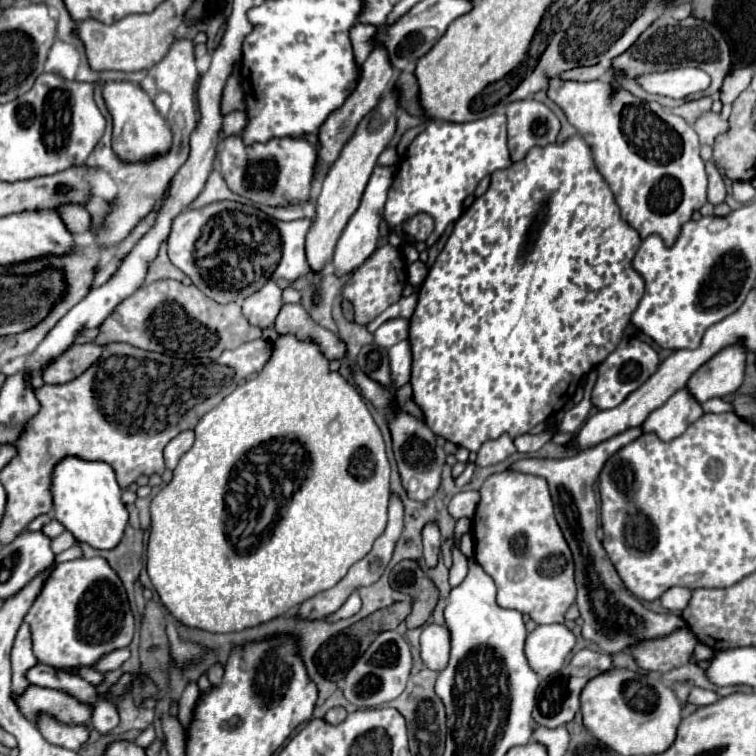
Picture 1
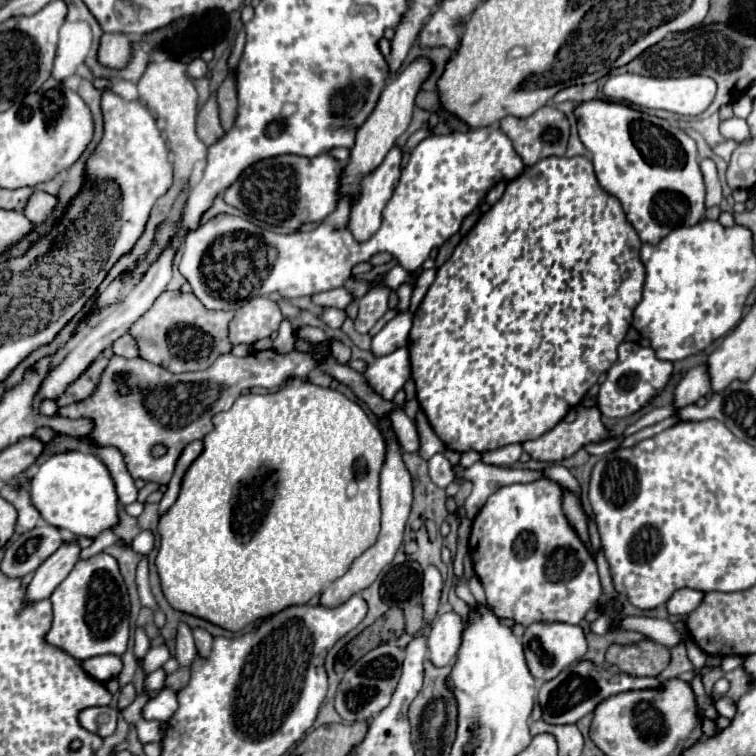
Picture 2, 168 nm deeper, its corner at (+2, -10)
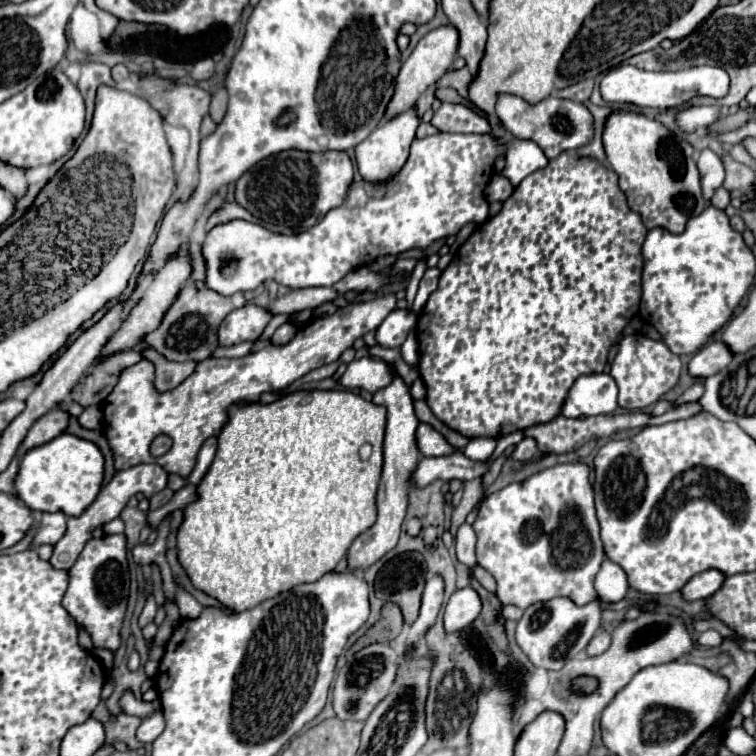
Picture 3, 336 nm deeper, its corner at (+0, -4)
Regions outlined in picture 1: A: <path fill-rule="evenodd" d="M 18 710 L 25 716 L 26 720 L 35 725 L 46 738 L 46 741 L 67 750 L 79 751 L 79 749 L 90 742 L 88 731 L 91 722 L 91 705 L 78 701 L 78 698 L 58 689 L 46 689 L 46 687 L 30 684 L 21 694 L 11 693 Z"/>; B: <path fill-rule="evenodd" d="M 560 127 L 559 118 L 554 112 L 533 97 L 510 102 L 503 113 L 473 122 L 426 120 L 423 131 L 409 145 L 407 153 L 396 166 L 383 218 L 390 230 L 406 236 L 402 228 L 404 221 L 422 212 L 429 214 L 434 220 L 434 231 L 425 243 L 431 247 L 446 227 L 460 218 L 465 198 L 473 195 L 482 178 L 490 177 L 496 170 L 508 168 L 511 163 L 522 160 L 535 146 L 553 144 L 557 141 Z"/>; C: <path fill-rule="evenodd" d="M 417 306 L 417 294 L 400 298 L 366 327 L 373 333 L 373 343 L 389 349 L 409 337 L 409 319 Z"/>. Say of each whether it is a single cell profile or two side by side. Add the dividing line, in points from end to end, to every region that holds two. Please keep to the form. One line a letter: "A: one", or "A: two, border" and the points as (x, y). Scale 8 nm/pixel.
A: two, border (34, 724), (43, 716), (49, 716), (64, 725), (89, 726)
B: two, border (504, 112), (506, 118), (506, 146), (511, 162)
C: two, border (408, 320), (401, 317), (388, 319), (373, 333)

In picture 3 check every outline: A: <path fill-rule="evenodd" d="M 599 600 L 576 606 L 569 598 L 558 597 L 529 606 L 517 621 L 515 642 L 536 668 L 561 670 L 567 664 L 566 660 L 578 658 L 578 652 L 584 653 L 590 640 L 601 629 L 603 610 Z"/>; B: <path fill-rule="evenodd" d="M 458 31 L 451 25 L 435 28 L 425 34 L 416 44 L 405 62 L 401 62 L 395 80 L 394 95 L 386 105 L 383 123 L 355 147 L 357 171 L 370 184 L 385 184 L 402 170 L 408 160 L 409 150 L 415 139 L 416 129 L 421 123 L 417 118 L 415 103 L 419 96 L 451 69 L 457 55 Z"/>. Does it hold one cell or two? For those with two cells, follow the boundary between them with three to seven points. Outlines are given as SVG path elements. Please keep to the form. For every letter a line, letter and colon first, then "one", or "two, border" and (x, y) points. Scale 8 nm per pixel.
A: one
B: two, border (414, 107), (412, 106), (389, 120), (383, 121)

